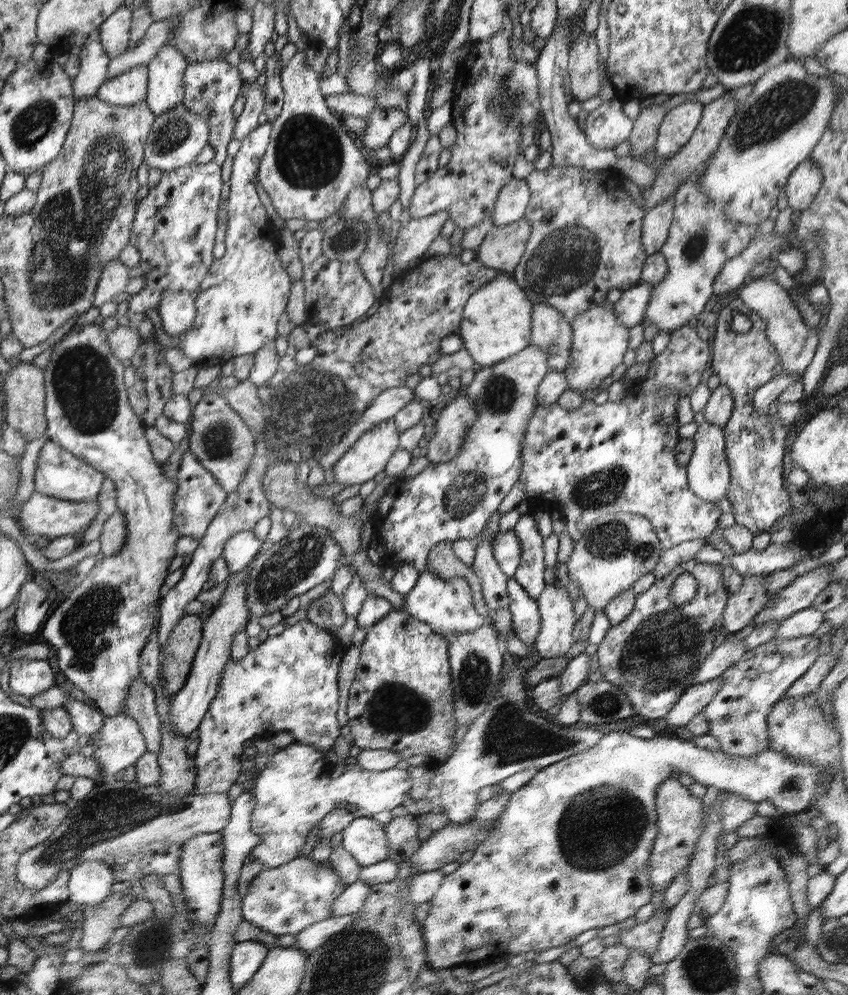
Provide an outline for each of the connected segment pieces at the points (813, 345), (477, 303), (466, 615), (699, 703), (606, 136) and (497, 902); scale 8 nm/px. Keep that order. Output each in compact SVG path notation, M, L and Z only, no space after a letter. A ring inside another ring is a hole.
M761 277L751 278L739 287L738 299L744 301L748 308L756 312L760 318L766 320L766 336L781 356L782 375L786 374L786 376L792 376L792 378L796 376L801 380L806 368L814 358L820 333L804 324L794 300L788 293L788 284Z
M506 272L478 288L466 301L458 333L475 365L490 367L525 350L530 345L532 312L533 302Z
M428 568L419 573L416 586L412 591L405 595L405 610L410 614L429 624L435 633L471 633L486 624L486 619L482 617L474 607L472 592L468 582L464 578L436 578Z
M716 677L702 684L690 685L665 716L666 722L670 726L686 726L690 719L703 712L704 707L710 704L723 683L722 677Z
M617 99L604 102L581 123L588 140L599 149L614 149L629 140L633 121L623 112Z
M611 731L605 734L595 747L567 756L549 767L541 768L526 786L510 796L506 810L496 820L488 838L474 849L474 856L470 858L470 861L461 864L455 872L443 878L436 894L429 900L431 907L428 916L420 924L420 932L426 943L426 965L432 966L434 969L454 968L463 965L476 968L494 963L508 955L524 954L529 950L541 952L549 948L556 948L556 946L566 945L585 931L622 923L627 918L635 916L639 908L655 900L655 891L650 887L648 864L651 856L650 850L652 850L654 840L658 836L657 813L655 812L656 791L666 779L677 778L680 774L690 776L704 787L712 786L718 788L719 791L728 790L730 793L738 794L752 803L772 802L778 810L782 810L784 816L808 810L808 806L812 802L812 791L817 789L821 776L820 772L817 772L817 768L811 766L809 762L801 762L801 760L795 760L787 754L784 755L770 749L746 758L745 756L730 756L720 750L710 752L696 746L689 739L683 740L682 738L674 738L674 736L656 736L656 738L643 739L626 731Z

